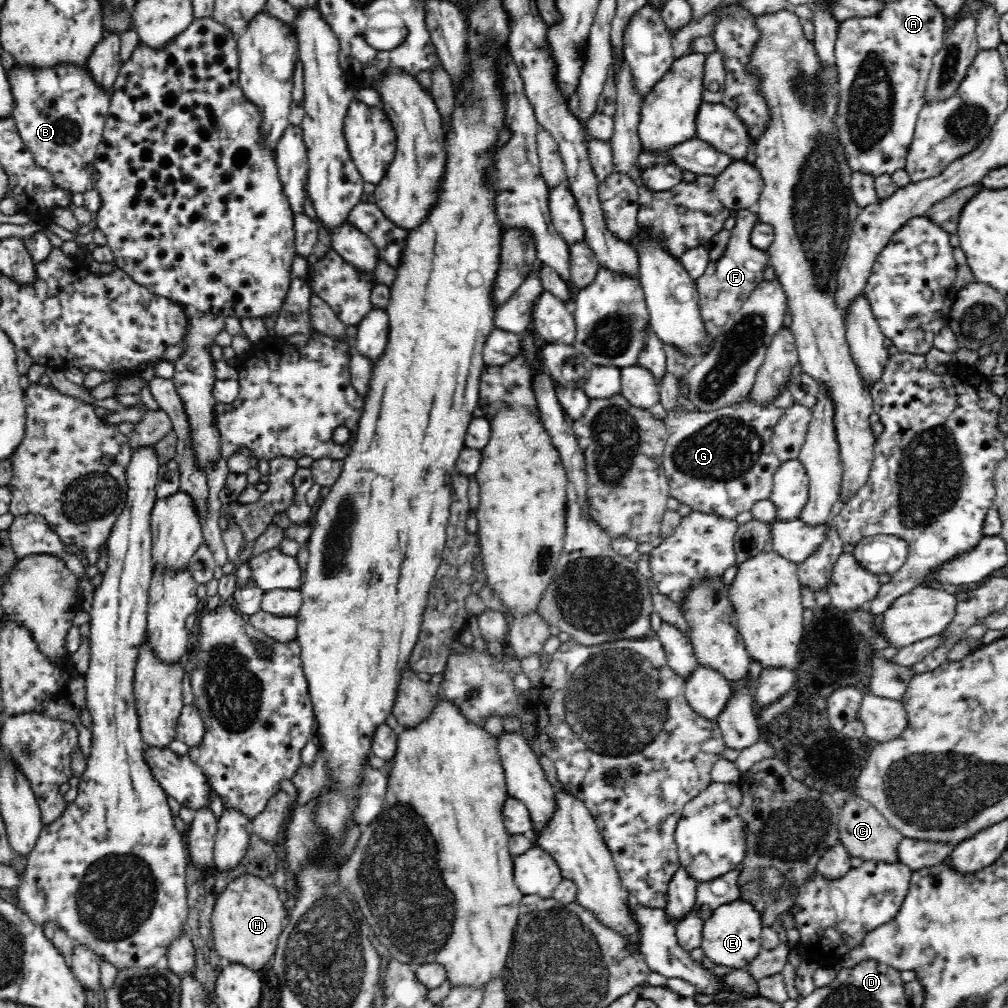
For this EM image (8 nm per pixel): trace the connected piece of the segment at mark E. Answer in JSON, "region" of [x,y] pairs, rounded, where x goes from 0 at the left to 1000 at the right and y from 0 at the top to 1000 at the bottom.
{"region":[[[733,892],[706,903],[705,909],[697,917],[695,939],[700,949],[710,956],[740,961],[742,954],[748,953],[755,942],[757,921],[755,907],[747,900],[747,897]]]}

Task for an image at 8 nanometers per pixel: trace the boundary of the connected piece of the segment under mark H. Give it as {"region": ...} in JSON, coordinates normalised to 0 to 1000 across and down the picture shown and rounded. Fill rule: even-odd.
{"region":[[[243,867],[231,872],[216,888],[209,909],[211,919],[212,941],[224,956],[240,956],[245,961],[262,964],[262,958],[268,956],[273,946],[276,931],[280,925],[286,904],[273,879],[268,879],[260,870]]]}

